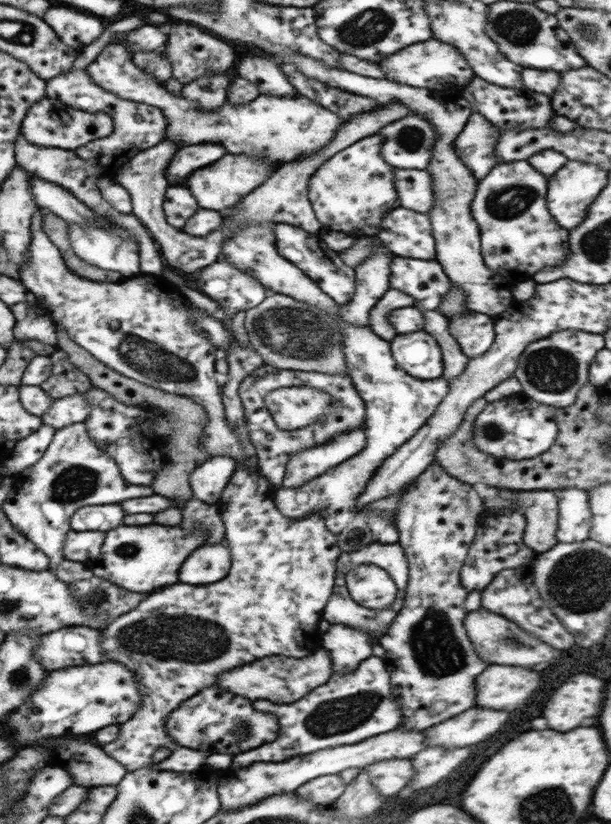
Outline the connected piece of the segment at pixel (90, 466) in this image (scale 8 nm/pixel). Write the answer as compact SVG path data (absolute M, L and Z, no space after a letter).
M77 422L57 430L42 458L14 476L14 491L1 507L12 526L50 558L49 570L55 573L55 568L65 559L63 544L67 532L72 529L71 518L76 509L116 504L152 494L148 486L128 484L113 457L95 446L85 424Z

